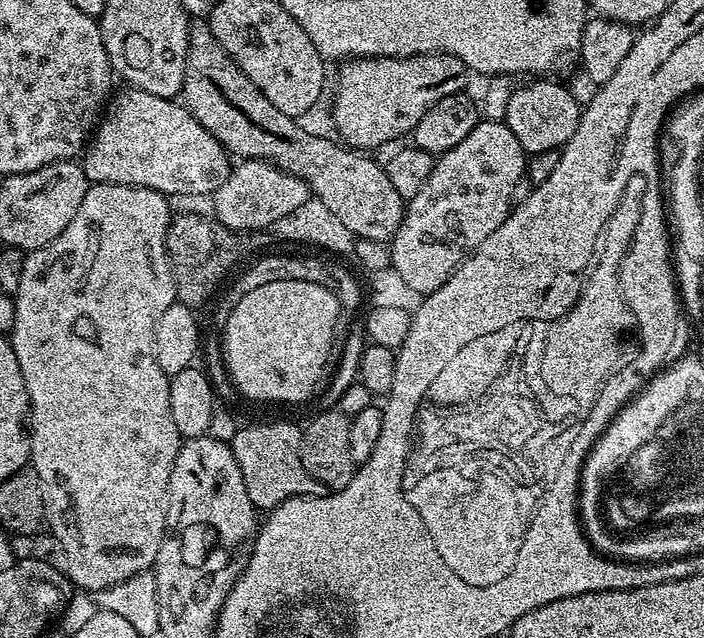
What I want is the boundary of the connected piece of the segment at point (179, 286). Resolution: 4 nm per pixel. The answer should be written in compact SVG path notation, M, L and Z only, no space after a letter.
M182 214L178 217L175 215L169 223L165 244L169 264L173 268L177 301L193 310L200 309L212 292L214 291L214 294L217 291L216 286L235 266L242 254L248 253L249 250L254 254L269 247L267 236L268 234L263 231L232 231L210 216L206 218L198 214Z

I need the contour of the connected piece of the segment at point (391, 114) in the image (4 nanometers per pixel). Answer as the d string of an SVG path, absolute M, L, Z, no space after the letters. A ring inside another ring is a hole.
M427 52L421 56L357 56L345 59L339 68L340 81L332 100L332 120L336 123L335 135L353 150L372 150L368 148L380 148L399 136L407 137L438 98L465 91L470 79L468 68L462 61L445 52Z

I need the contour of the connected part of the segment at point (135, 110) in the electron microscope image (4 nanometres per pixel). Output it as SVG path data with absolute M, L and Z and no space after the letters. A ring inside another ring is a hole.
M124 86L118 92L107 101L106 111L97 123L82 158L81 168L89 183L134 185L154 189L172 198L207 197L215 192L231 172L229 153L188 113L183 103L175 99L167 100L158 94L146 94L146 90L131 86Z

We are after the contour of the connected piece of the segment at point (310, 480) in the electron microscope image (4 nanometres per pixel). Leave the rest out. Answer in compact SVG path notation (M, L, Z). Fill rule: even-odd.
M268 420L265 424L248 424L237 427L234 438L230 441L232 453L238 462L238 470L242 470L242 482L246 482L246 494L250 494L250 502L257 510L271 510L277 508L295 496L322 496L326 489L322 482L318 482L302 466L300 457L300 434L302 428L298 423L291 424L288 420Z

